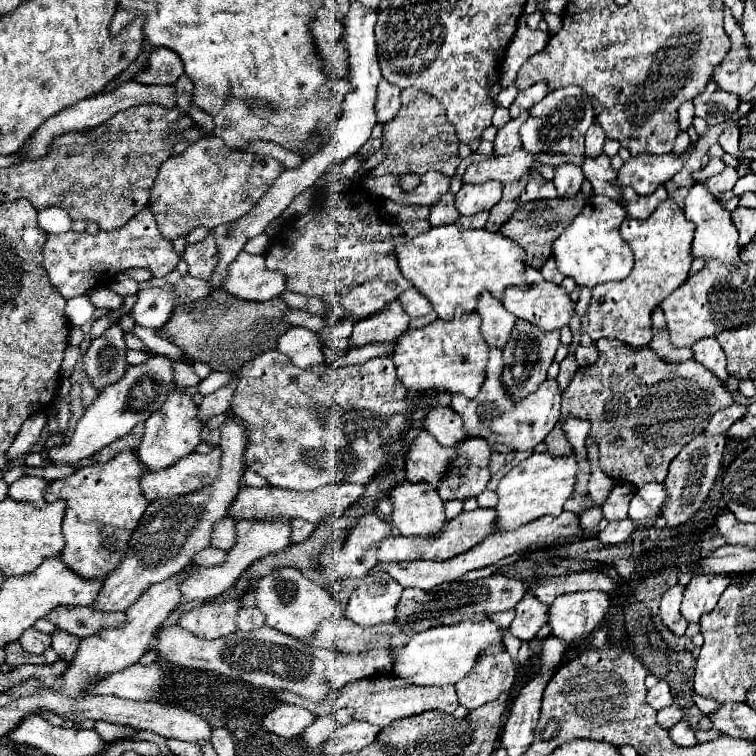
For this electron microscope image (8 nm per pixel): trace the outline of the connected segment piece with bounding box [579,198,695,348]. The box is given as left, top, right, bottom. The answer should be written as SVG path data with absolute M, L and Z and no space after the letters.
M663 200L649 220L625 220L621 224L621 236L635 252L633 272L621 282L597 284L591 290L591 304L581 316L579 334L587 334L593 340L615 338L627 342L629 346L647 346L651 340L651 312L663 302L675 288L679 288L691 268L691 240L693 222L685 220L683 210L675 200Z

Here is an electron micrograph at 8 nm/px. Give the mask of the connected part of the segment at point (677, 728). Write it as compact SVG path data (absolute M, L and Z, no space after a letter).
M685 720L677 722L673 728L669 728L669 738L677 744L677 746L695 746L695 728L691 728Z

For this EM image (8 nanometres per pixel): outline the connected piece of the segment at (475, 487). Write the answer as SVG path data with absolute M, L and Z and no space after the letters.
M467 438L455 446L455 454L449 472L439 480L439 496L443 500L463 500L481 494L491 476L491 446L483 438Z

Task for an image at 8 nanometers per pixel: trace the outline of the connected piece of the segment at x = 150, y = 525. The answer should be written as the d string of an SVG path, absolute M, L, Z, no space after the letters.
M229 414L219 430L221 430L219 448L223 450L223 456L221 456L221 474L217 476L217 480L201 488L201 492L193 492L185 496L167 496L147 506L143 518L139 520L139 526L135 528L129 540L129 550L125 554L125 560L103 582L103 588L97 596L97 604L93 606L97 612L127 610L129 604L133 604L133 600L141 596L141 592L145 592L145 588L175 576L177 572L181 572L183 566L191 564L193 554L209 546L211 526L227 514L231 500L241 488L241 474L245 470L243 452L247 446L247 432L241 420Z

